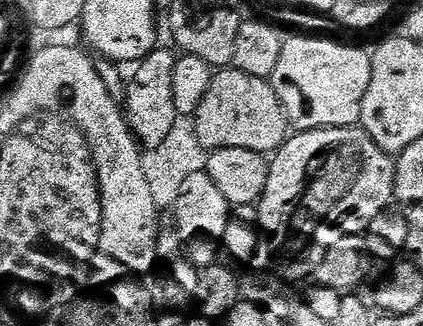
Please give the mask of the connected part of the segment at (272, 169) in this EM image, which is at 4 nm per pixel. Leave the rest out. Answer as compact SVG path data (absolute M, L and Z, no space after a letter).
M359 125L354 127L323 127L322 129L301 131L293 134L271 156L268 165L266 189L262 193L258 204L258 230L260 233L260 249L258 255L261 260L264 258L263 266L273 274L287 281L304 279L307 275L308 278L315 276L318 265L322 265L322 257L326 257L326 253L330 253L330 249L334 245L338 245L338 241L342 241L342 237L364 235L368 230L370 221L374 221L374 217L378 217L378 213L389 210L390 204L394 199L395 168L396 165L393 156L381 149L379 145L364 132L363 127Z

